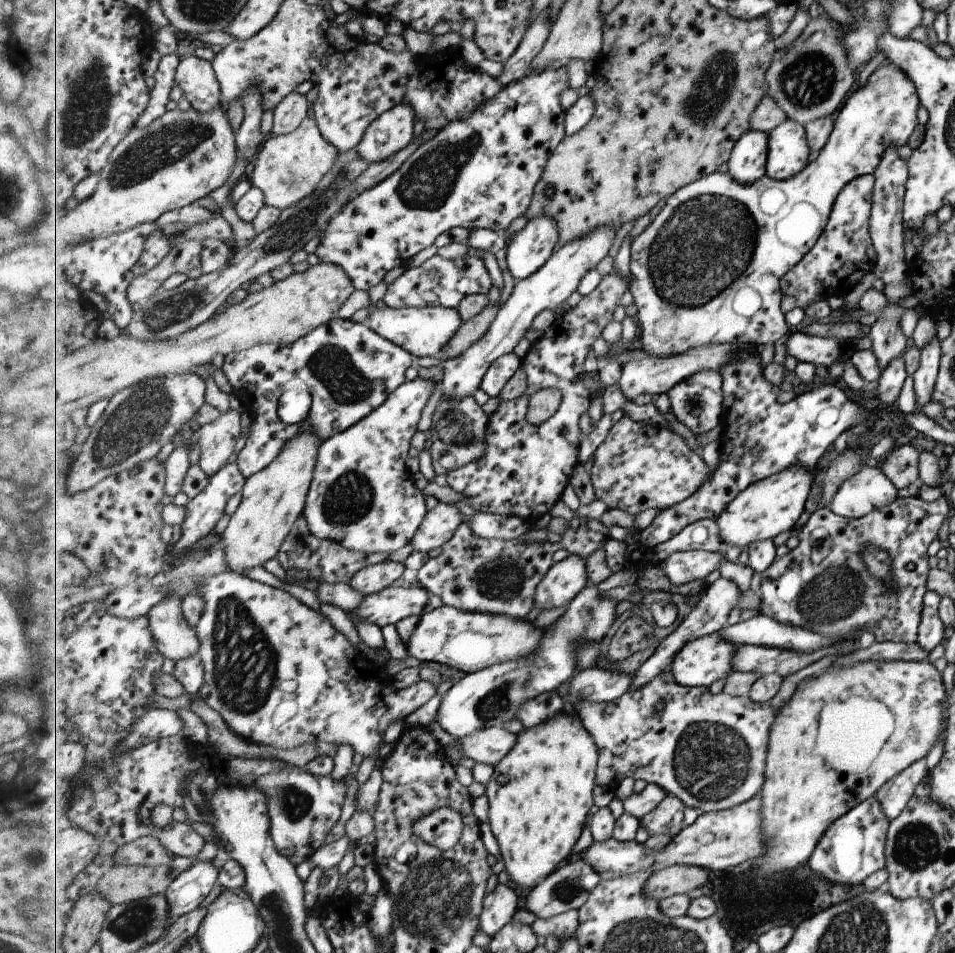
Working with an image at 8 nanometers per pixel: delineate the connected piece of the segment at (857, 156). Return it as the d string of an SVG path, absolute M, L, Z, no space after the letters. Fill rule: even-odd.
M884 61L869 76L865 86L858 88L857 93L854 93L845 102L845 105L841 106L840 113L833 120L831 133L825 145L819 151L819 156L806 167L806 170L803 170L801 174L797 174L796 178L777 181L767 175L760 181L753 182L753 184L739 184L729 174L729 171L727 173L717 171L684 186L673 194L672 197L669 197L664 207L649 225L649 228L631 244L631 286L629 286L629 291L634 298L637 308L636 317L642 330L641 340L643 350L649 355L661 357L677 356L677 354L685 354L687 350L699 348L699 346L705 346L705 344L723 344L725 342L735 344L735 342L743 342L743 344L755 344L761 347L765 346L765 344L771 345L773 342L777 342L779 338L785 339L785 315L783 314L783 310L781 310L781 298L784 295L782 279L791 270L794 270L813 249L813 246L816 245L817 238L819 238L825 229L828 215L831 213L832 206L840 191L850 181L853 181L853 178L872 174L876 170L881 154L888 147L893 146L896 150L907 143L910 134L918 124L916 121L916 110L919 105L920 103L918 102L913 84L905 77L905 74L901 70L898 70L892 63Z

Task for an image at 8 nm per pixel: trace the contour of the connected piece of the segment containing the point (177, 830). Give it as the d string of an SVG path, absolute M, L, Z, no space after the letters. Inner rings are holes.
M174 822L168 828L157 828L154 836L167 846L173 856L190 860L197 859L206 843L203 836L195 828L192 830L187 822Z

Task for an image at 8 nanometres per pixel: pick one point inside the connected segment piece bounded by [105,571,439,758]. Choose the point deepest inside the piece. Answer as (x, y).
(281, 675)

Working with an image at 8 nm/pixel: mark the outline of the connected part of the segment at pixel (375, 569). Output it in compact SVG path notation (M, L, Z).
M382 561L368 565L361 572L357 572L349 584L361 594L375 594L398 584L405 570L407 568L404 563Z

